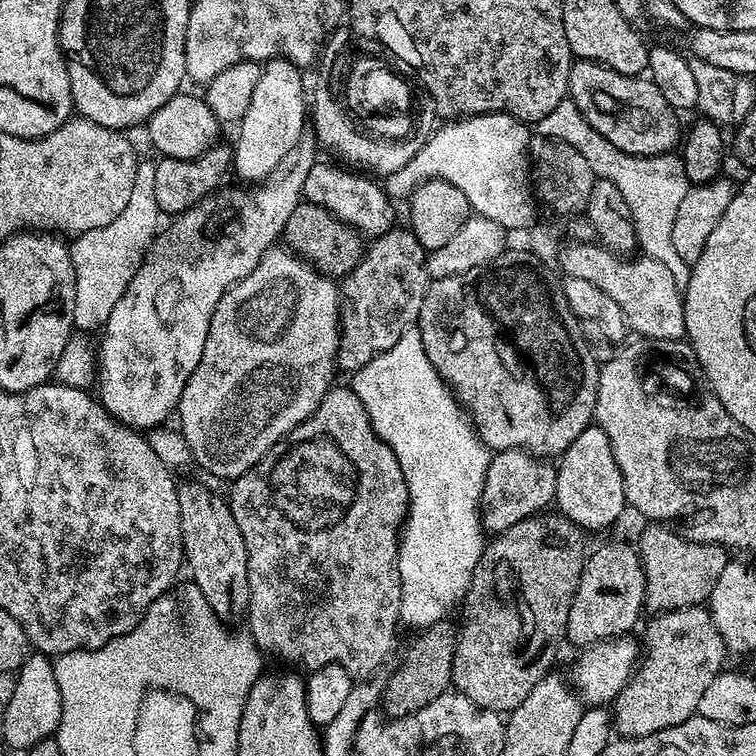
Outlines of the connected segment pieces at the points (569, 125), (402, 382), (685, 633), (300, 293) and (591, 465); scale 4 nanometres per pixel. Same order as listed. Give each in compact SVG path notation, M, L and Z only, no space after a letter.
M570 98L558 102L558 106L554 106L554 110L550 110L550 114L538 122L538 132L549 140L561 140L566 142L566 146L574 146L574 150L578 150L578 154L590 162L593 177L609 180L618 186L632 215L639 251L654 262L662 262L682 290L690 282L692 269L682 262L674 247L674 218L678 214L678 205L682 203L682 198L686 198L690 187L681 157L676 154L635 156L618 150L618 146L606 142L606 138L602 138L602 134L598 134L598 130L594 130L586 118L582 118L578 106L574 106Z
M419 327L408 328L402 338L394 343L382 354L356 370L351 377L350 387L358 394L366 414L370 418L376 437L398 458L398 466L402 466L402 474L406 478L408 487L408 518L400 533L400 557L398 558L398 570L400 571L400 619L406 625L413 624L416 630L423 630L445 619L452 607L459 605L468 594L468 588L472 585L472 575L480 561L480 555L484 552L486 543L486 529L480 522L480 499L482 498L482 486L486 482L486 470L490 459L490 450L480 440L476 429L468 415L460 406L459 400L452 394L452 389L445 384L444 379L438 374L438 370L426 358L426 350L422 346Z
M707 607L679 608L651 619L643 625L642 644L646 651L632 679L616 695L610 708L615 731L624 738L658 734L658 730L686 722L696 715L706 686L726 668L722 634L718 634L718 626L714 626Z
M284 246L268 248L266 254L262 254L262 262L258 262L258 266L254 266L254 270L246 274L246 278L242 278L242 282L238 282L226 294L222 294L222 302L218 302L210 318L210 334L206 334L206 346L202 350L202 358L198 361L198 366L194 366L194 374L190 374L186 382L186 390L182 390L182 398L178 405L178 417L180 416L178 431L186 438L186 446L190 446L192 460L200 463L203 471L221 478L238 477L246 470L253 468L271 448L281 443L284 437L290 435L298 425L313 416L328 389L333 387L335 380L332 379L336 374L338 375L337 356L341 340L341 311L341 289L337 281L323 276L311 264L305 264L300 257L289 252Z
M590 426L582 430L582 434L574 438L574 442L570 442L556 464L556 477L558 486L555 507L560 507L557 508L559 515L574 522L581 530L591 533L590 531L596 532L599 528L608 528L626 512L622 470L618 470L610 438L606 438L600 428Z

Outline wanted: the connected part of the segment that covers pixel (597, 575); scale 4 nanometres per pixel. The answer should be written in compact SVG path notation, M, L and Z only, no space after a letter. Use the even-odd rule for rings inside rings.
M631 543L604 544L601 548L591 549L585 559L582 578L578 582L578 590L574 594L574 602L570 602L570 618L566 622L564 635L567 643L587 646L596 644L600 640L611 640L614 636L626 636L633 630L636 623L639 625L640 611L645 611L644 595L646 594L646 578L642 570L640 554Z

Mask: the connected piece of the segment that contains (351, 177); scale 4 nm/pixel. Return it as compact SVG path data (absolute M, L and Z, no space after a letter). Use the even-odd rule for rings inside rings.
M313 163L304 183L303 199L309 204L317 204L342 222L352 225L357 232L368 238L377 238L389 232L397 223L396 212L392 209L393 197L375 179L347 167L335 168L332 164ZM348 171L348 172L347 172ZM376 183L376 184L375 184Z

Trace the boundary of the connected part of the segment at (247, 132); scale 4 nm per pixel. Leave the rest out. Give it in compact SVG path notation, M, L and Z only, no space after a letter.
M279 58L261 67L258 86L254 86L254 94L250 94L250 110L246 110L240 120L240 133L234 139L235 175L263 182L295 153L304 134L304 124L306 128L306 96L304 100L304 80L300 72L297 65Z

